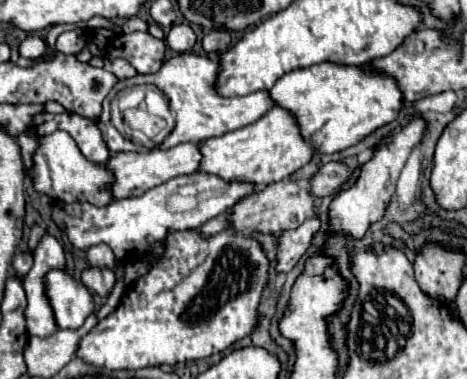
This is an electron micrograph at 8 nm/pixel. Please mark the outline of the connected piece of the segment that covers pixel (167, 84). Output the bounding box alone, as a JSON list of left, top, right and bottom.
[98,53,275,153]

